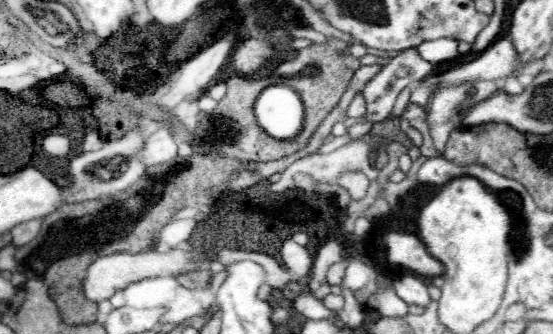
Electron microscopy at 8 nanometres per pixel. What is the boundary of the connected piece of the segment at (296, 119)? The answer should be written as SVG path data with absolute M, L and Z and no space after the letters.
M270 85L256 101L270 101L270 105L256 105L254 113L258 125L274 139L292 139L300 133L304 107L294 89L286 85Z

